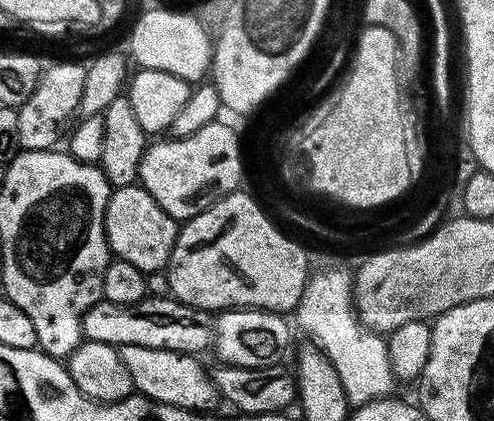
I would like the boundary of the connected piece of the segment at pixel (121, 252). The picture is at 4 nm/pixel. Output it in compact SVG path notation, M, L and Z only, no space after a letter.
M140 183L110 191L105 233L107 246L116 259L129 262L144 274L168 269L178 231L178 221L173 220L171 214L159 206L159 202L155 202L155 198L151 198L151 194Z

